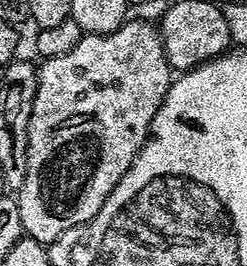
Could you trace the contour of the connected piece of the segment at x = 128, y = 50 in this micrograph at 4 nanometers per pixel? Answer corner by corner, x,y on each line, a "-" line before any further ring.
133,19
123,23
121,27
116,28
108,35
83,34
76,49
64,53
64,57
47,59
41,64
43,67
37,68
38,88
32,105
32,117
28,121
28,153
30,154
28,157
28,177
24,181
22,190
16,195
22,229
29,238
49,245
52,241
56,241
56,237
60,237
60,233
64,233
68,229
86,227
90,220
96,217
96,213
100,213
108,196
116,189
127,169
134,163
139,149
150,138
150,126
168,93
172,82
172,72
162,48
161,30
155,24
153,27
152,24
145,23
142,19

